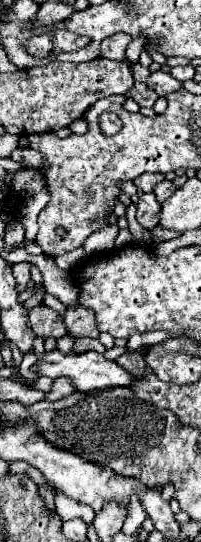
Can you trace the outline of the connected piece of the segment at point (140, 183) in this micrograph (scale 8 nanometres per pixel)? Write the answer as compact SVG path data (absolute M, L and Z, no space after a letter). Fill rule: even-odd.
M142 174L140 178L134 180L134 184L140 192L152 192L152 188L162 180L164 180L164 174Z

